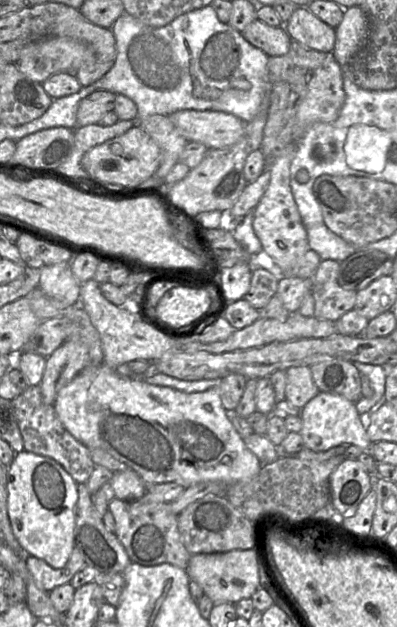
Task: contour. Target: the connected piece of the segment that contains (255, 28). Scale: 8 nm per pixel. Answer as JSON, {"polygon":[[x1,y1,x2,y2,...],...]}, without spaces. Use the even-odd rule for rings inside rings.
{"polygon":[[258,18,248,24,241,33,250,44,270,57,285,55,292,42,284,25,269,26]]}

